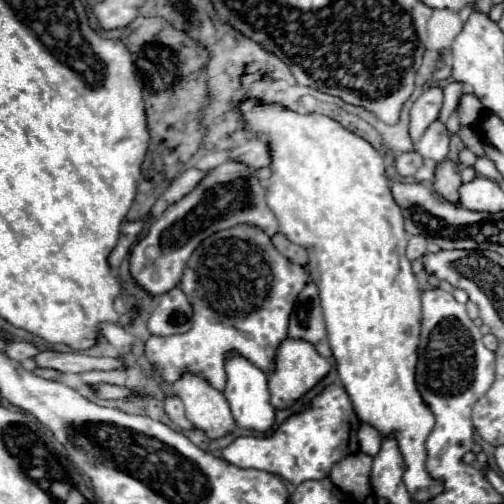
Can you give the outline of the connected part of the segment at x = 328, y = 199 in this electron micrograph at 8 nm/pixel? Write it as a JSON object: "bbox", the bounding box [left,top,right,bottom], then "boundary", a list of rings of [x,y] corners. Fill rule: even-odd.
{"bbox":[237,98,443,502],"boundary":[[[245,98],[237,104],[245,130],[257,132],[269,144],[271,178],[265,188],[267,204],[277,216],[279,232],[307,250],[309,272],[319,288],[321,308],[329,332],[329,344],[337,362],[339,378],[351,396],[361,422],[375,426],[383,436],[395,434],[405,458],[405,486],[417,502],[431,500],[443,490],[425,470],[425,440],[433,430],[435,416],[421,400],[415,386],[417,344],[421,328],[421,290],[405,256],[409,234],[403,228],[401,208],[389,192],[389,180],[381,154],[363,138],[345,130],[337,120],[323,114],[297,114],[281,104]]]}

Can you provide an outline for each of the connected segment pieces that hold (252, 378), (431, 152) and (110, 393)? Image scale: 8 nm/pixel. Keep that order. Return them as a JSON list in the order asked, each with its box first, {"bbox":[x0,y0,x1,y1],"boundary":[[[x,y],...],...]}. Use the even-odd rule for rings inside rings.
[{"bbox":[225,354,275,432],"boundary":[[[233,354],[225,362],[227,370],[227,388],[225,398],[229,402],[229,408],[233,412],[235,422],[245,430],[255,432],[269,432],[275,424],[275,408],[269,402],[269,390],[267,390],[267,376],[259,368],[255,368],[249,360],[245,360],[239,354]]]},{"bbox":[415,122,449,164],"boundary":[[[433,122],[417,142],[415,150],[421,152],[425,160],[441,164],[449,152],[449,134],[445,132],[445,126],[441,122]]]},{"bbox":[93,384,129,398],"boundary":[[[97,384],[93,386],[97,390],[97,396],[99,398],[125,398],[129,396],[129,390],[123,388],[123,386],[115,386],[115,384]]]}]

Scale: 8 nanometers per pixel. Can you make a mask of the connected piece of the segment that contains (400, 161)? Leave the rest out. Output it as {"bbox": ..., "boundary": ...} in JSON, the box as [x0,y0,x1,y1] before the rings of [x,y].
{"bbox":[395,152,423,176],"boundary":[[[405,152],[399,158],[395,158],[395,168],[399,176],[413,176],[421,164],[423,164],[423,158],[417,152]]]}

